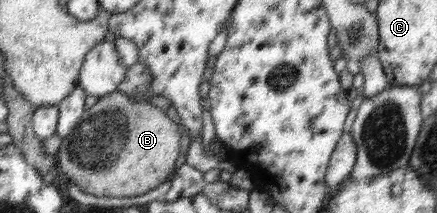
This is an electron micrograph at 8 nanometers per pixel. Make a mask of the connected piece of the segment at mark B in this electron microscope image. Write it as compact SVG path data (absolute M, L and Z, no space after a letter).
M115 91L98 98L90 109L85 109L79 124L72 133L63 138L59 147L57 165L67 178L83 193L99 197L131 197L143 195L161 183L176 170L176 161L181 153L181 130L171 121L166 111L149 102Z

